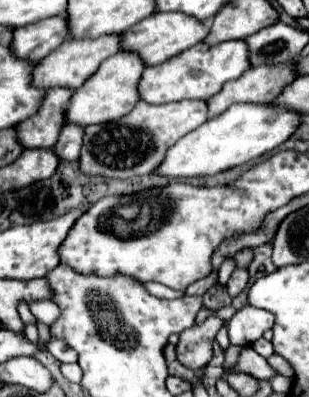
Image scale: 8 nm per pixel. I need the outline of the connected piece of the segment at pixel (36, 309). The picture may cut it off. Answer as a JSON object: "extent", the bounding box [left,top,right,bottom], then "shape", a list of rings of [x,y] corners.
{"extent":[28,300,60,326],"shape":[[[50,300],[32,302],[32,304],[28,304],[28,308],[30,308],[30,312],[34,314],[34,318],[36,318],[38,322],[44,322],[44,324],[48,324],[48,326],[50,326],[50,322],[52,322],[54,318],[60,316],[60,308],[58,308],[54,302],[50,302]]]}

